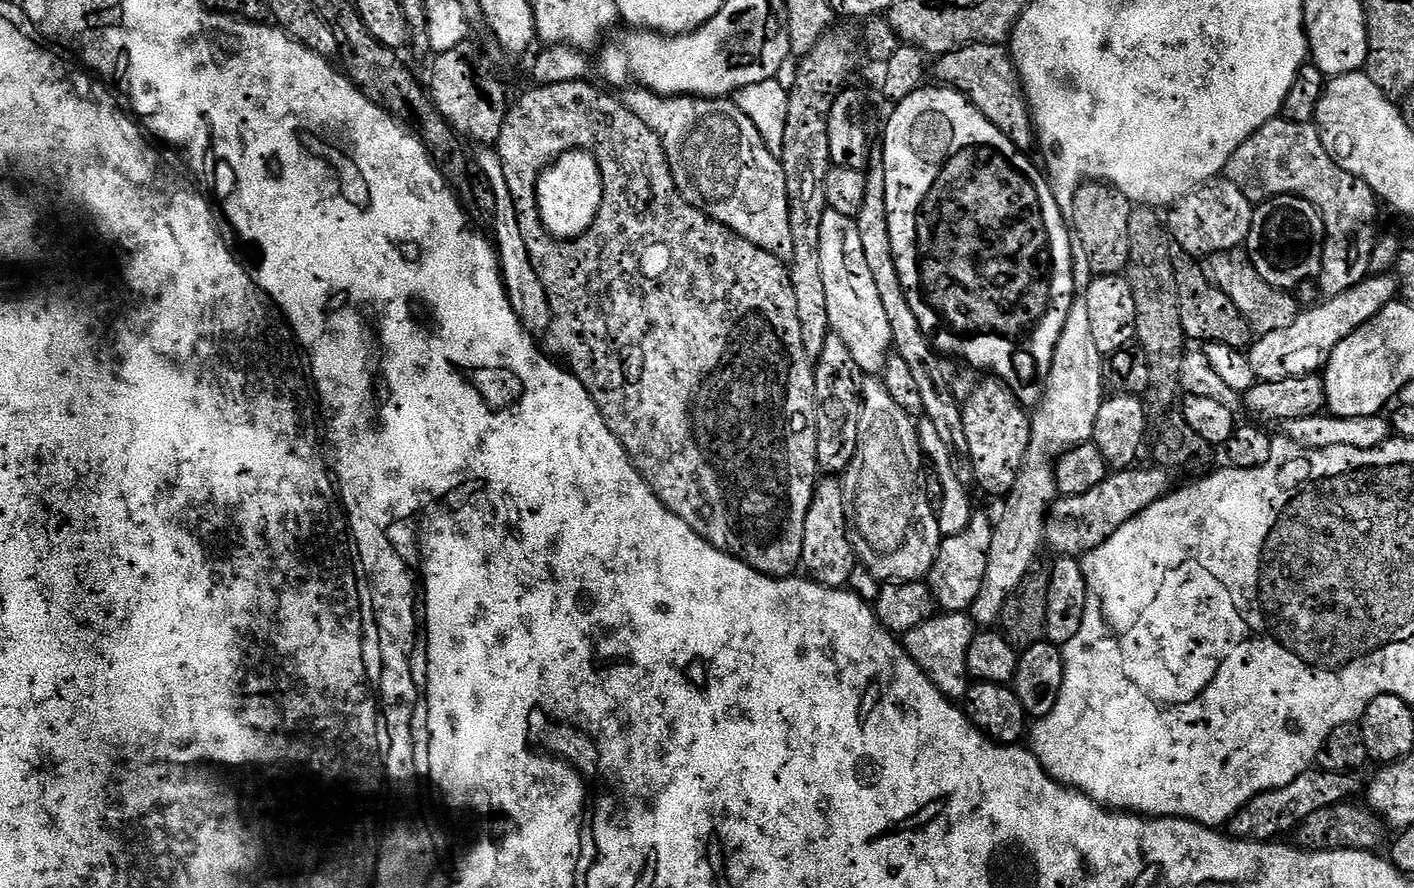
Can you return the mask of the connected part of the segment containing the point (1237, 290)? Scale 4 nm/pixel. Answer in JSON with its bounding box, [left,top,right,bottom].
[1202,247,1301,334]

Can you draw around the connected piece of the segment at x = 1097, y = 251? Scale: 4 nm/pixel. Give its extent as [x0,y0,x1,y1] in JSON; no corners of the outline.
[1066,182,1134,286]

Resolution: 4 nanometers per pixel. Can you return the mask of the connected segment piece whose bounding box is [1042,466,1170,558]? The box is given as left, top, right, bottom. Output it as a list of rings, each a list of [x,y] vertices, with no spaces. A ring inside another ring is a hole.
[[[1140,467],[1105,475],[1104,481],[1094,486],[1094,490],[1086,490],[1086,494],[1057,499],[1044,517],[1043,543],[1047,546],[1049,544],[1056,551],[1057,557],[1083,557],[1084,553],[1102,546],[1102,542],[1106,542],[1106,538],[1110,538],[1114,530],[1118,530],[1142,510],[1167,496],[1170,491],[1170,477],[1161,468]]]

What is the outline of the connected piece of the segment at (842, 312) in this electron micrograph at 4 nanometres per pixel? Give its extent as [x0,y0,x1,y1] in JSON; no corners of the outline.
[826,260,894,374]

